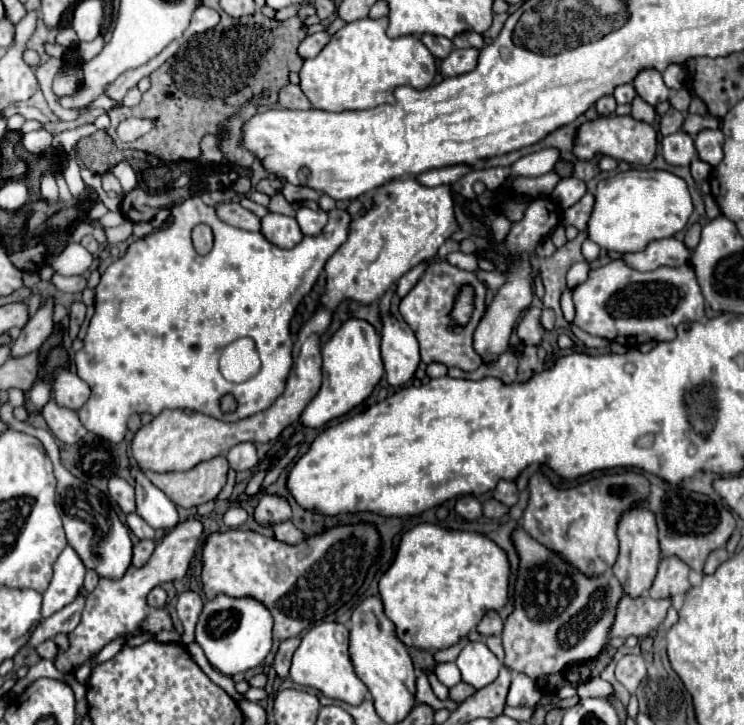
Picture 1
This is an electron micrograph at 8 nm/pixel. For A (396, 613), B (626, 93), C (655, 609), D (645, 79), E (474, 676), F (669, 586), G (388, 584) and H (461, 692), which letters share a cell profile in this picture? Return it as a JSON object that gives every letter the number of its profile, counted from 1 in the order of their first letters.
{"A":1,"B":2,"C":3,"D":4,"E":5,"F":6,"G":1,"H":7}

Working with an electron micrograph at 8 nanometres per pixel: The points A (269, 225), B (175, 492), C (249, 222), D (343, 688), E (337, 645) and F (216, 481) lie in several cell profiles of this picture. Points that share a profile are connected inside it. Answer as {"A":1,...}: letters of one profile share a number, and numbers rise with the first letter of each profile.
{"A":1,"B":2,"C":3,"D":4,"E":4,"F":2}

